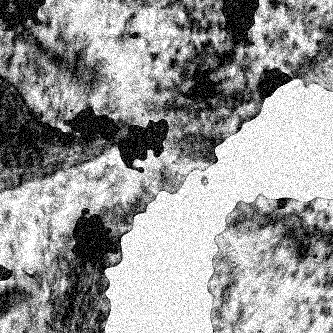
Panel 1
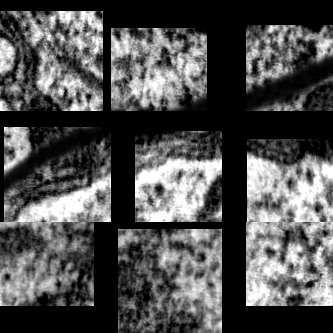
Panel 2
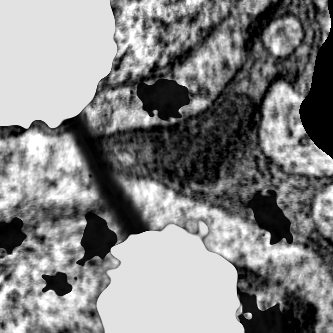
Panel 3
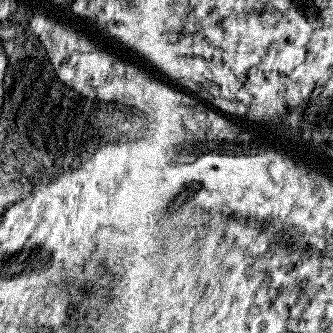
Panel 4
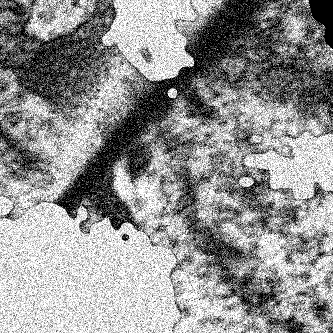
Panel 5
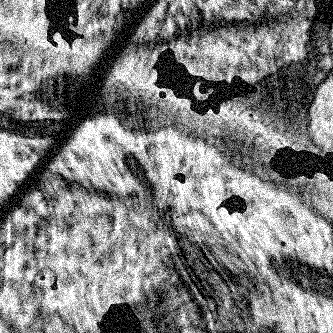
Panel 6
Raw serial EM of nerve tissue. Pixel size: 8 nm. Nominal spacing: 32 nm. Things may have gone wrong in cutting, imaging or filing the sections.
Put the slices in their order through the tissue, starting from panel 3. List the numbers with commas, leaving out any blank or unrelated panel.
3, 4, 6, 2, 5, 1

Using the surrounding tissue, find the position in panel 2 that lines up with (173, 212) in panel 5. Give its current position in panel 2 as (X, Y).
(289, 212)

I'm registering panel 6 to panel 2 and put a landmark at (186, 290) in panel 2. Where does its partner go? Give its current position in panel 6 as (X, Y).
(144, 277)

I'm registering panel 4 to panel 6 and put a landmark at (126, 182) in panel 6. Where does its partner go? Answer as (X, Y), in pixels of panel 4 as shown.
(208, 198)

